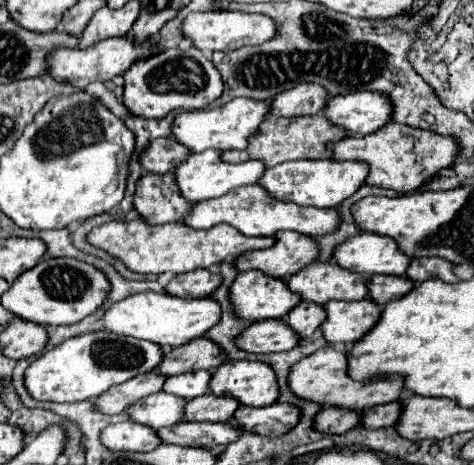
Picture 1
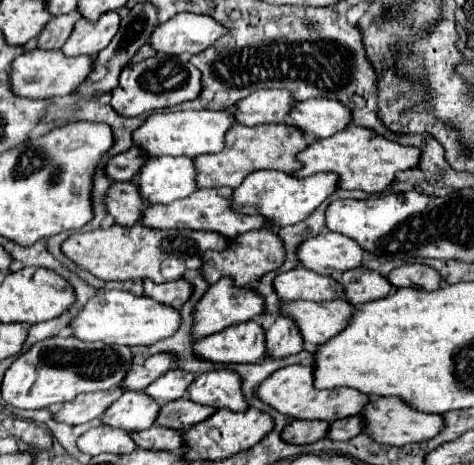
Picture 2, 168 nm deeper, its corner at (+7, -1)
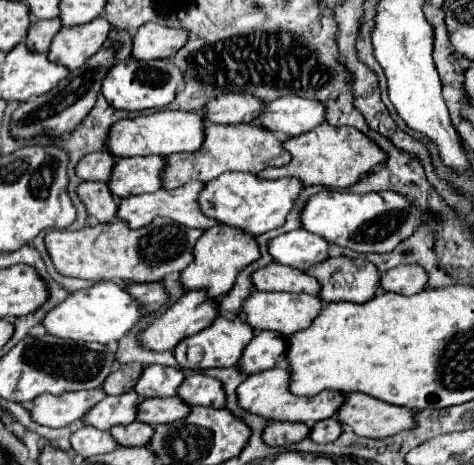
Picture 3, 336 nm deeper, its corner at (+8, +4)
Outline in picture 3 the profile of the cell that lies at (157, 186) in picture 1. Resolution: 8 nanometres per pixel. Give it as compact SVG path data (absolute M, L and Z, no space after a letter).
M84 181L78 187L78 195L88 209L88 215L96 217L100 223L108 223L108 221L116 219L118 199L108 189L108 183Z

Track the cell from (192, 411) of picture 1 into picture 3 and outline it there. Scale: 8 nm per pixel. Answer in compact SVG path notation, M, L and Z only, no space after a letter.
M178 395L174 397L164 397L164 399L146 399L138 407L138 421L144 421L148 425L158 425L158 423L172 423L178 419L184 419L190 413L190 407L180 401Z

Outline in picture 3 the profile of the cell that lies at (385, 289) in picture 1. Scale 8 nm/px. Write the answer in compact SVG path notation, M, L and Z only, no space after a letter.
M330 257L328 261L308 269L308 273L320 281L320 299L326 303L364 303L374 297L380 285L380 273L376 265L366 259Z

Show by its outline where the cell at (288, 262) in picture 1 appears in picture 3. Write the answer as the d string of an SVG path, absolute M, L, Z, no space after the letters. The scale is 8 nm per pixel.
M214 225L204 231L204 235L196 241L194 247L194 261L182 271L180 281L186 289L206 289L210 297L220 297L228 293L238 277L238 273L248 267L250 263L260 259L260 245L254 235L228 227L228 225Z

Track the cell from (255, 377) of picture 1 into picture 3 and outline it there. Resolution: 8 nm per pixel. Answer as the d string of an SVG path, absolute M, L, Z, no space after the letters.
M194 373L182 381L178 387L178 395L190 405L204 405L204 407L216 407L222 409L226 405L226 393L222 389L222 383L210 375Z

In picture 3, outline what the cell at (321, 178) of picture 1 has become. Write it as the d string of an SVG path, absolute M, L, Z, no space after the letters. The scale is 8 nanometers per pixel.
M224 173L214 181L206 183L206 189L200 193L200 201L212 203L212 209L206 213L208 217L218 219L224 225L240 227L246 233L262 235L266 231L278 229L284 225L288 213L294 209L304 185L300 179L260 179L252 173Z

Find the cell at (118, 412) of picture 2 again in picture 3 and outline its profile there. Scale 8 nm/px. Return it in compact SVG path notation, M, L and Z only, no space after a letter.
M134 389L116 397L104 397L98 405L90 409L90 413L84 415L84 423L104 431L114 425L132 423L136 419L136 409L142 401L144 397L140 397Z

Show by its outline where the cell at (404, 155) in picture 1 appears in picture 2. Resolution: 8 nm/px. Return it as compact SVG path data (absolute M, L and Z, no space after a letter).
M347 126L345 130L337 132L335 136L315 140L311 146L307 146L301 154L297 154L297 160L303 164L301 170L293 172L295 178L305 178L317 172L333 172L339 174L337 188L343 190L363 190L367 194L381 194L391 182L395 172L409 170L417 166L419 150L401 146L395 142L389 142L387 138L373 134L373 130L365 130L361 126Z

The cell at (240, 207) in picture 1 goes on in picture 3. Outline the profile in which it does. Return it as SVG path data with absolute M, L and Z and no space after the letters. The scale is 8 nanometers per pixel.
M190 181L188 185L184 185L182 189L160 189L156 193L146 193L146 195L136 195L136 197L126 197L120 201L118 207L118 217L124 219L132 229L140 229L150 225L156 217L168 217L176 223L182 223L186 227L198 227L198 229L210 229L212 225L218 225L218 221L212 221L210 217L204 217L200 203L198 203L198 195L204 189L204 183L200 181Z

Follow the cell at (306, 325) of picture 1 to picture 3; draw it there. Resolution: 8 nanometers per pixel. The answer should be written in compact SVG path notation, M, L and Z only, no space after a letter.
M258 331L246 347L240 367L246 373L266 371L276 365L276 359L286 353L286 337L276 331Z

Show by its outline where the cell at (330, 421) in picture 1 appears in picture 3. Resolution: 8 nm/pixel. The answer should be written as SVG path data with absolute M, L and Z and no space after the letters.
M270 421L268 427L264 429L264 441L272 447L280 445L292 445L300 443L310 435L310 427L304 423L280 423L280 421Z

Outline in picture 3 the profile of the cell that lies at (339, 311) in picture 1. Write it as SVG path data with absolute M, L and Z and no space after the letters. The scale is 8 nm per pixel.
M254 291L250 299L244 303L244 313L246 321L254 329L272 329L282 335L292 335L298 331L304 331L312 325L312 321L320 315L324 309L324 301L320 301L318 295L308 295L308 293L262 293Z

